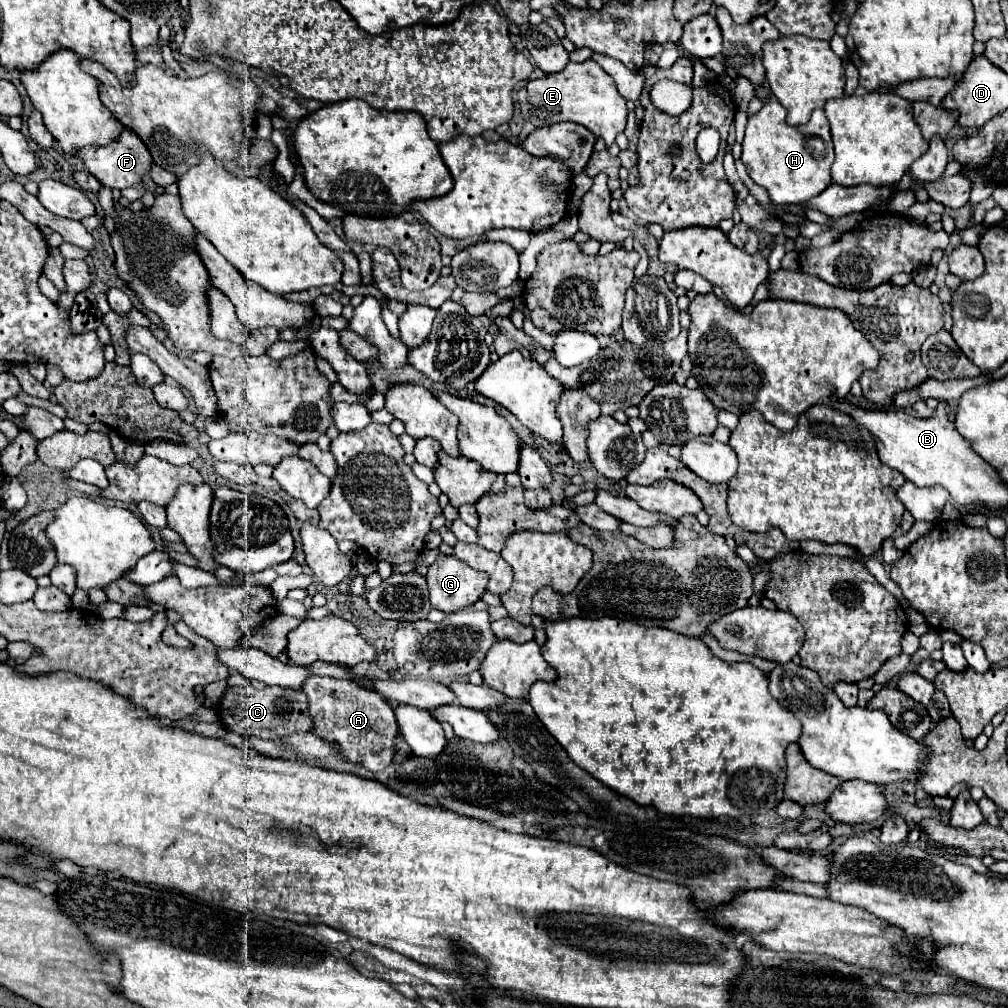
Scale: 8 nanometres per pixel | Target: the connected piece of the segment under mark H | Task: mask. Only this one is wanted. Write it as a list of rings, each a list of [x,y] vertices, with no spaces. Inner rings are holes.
[[[770,100],[762,110],[748,118],[746,134],[742,142],[742,162],[748,168],[750,178],[764,186],[774,204],[798,204],[816,196],[828,188],[830,166],[834,160],[834,146],[830,126],[822,108],[812,112],[808,124],[786,124],[786,108],[778,100]]]

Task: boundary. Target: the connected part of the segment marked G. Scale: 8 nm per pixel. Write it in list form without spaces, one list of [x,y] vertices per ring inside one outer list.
[[[440,554],[426,574],[430,604],[440,612],[456,612],[482,598],[488,576],[472,570],[454,556]]]

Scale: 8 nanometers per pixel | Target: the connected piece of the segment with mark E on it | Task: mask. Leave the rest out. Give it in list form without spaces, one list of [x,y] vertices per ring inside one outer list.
[[[586,60],[582,64],[570,62],[564,70],[548,76],[540,76],[530,80],[518,92],[518,104],[522,118],[532,122],[536,128],[550,126],[556,122],[576,122],[586,126],[594,136],[602,138],[606,146],[612,146],[616,134],[626,128],[626,100],[618,94],[616,82],[610,74],[606,74],[594,60]]]

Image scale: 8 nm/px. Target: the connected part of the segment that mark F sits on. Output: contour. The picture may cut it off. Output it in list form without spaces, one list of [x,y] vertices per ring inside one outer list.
[[[124,128],[118,136],[118,140],[114,140],[112,144],[106,144],[106,146],[84,146],[76,152],[76,158],[80,158],[84,162],[84,166],[88,168],[88,172],[100,180],[102,186],[108,186],[108,188],[118,188],[118,190],[124,190],[124,188],[132,188],[132,186],[142,186],[144,192],[142,192],[142,198],[140,202],[144,204],[144,208],[148,210],[152,204],[154,204],[154,194],[152,190],[144,184],[144,178],[148,176],[150,168],[152,168],[152,156],[148,152],[148,148],[144,146],[144,142],[140,140],[140,136],[136,136],[132,130]]]

